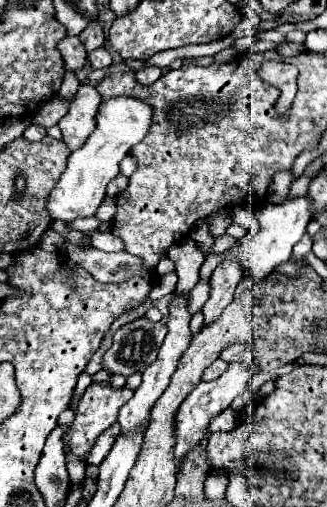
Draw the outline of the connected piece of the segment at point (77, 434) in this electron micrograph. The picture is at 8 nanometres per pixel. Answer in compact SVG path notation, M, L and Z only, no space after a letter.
M91 383L79 401L77 407L77 417L75 423L69 427L69 431L63 435L63 441L69 445L69 451L75 453L79 459L85 459L85 455L91 451L95 439L117 421L117 411L133 397L133 391L123 387L123 389L113 389L109 383Z

